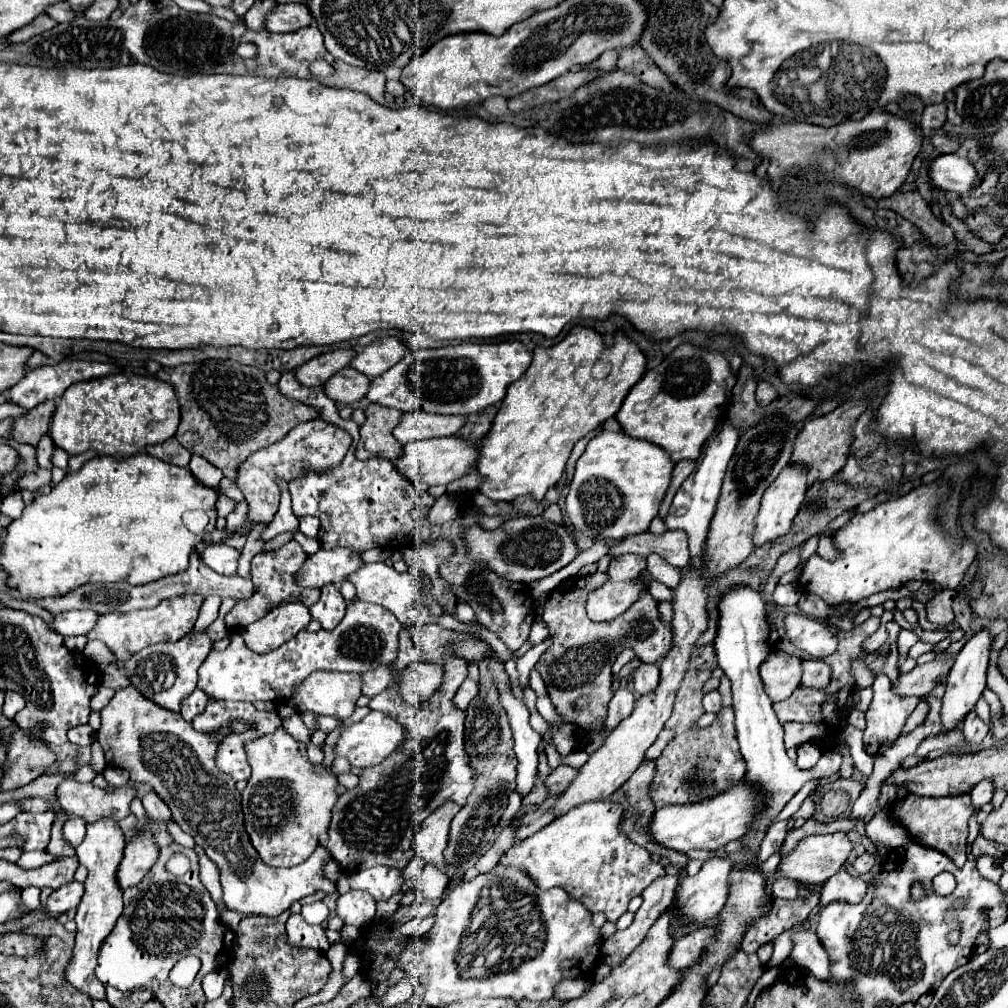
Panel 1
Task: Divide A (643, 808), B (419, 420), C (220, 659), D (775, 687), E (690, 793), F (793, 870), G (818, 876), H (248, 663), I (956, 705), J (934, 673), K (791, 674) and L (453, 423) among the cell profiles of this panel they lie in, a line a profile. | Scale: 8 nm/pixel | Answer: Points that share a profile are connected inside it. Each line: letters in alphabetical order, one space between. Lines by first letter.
A
B L
C H
D K
E
F G
I
J

